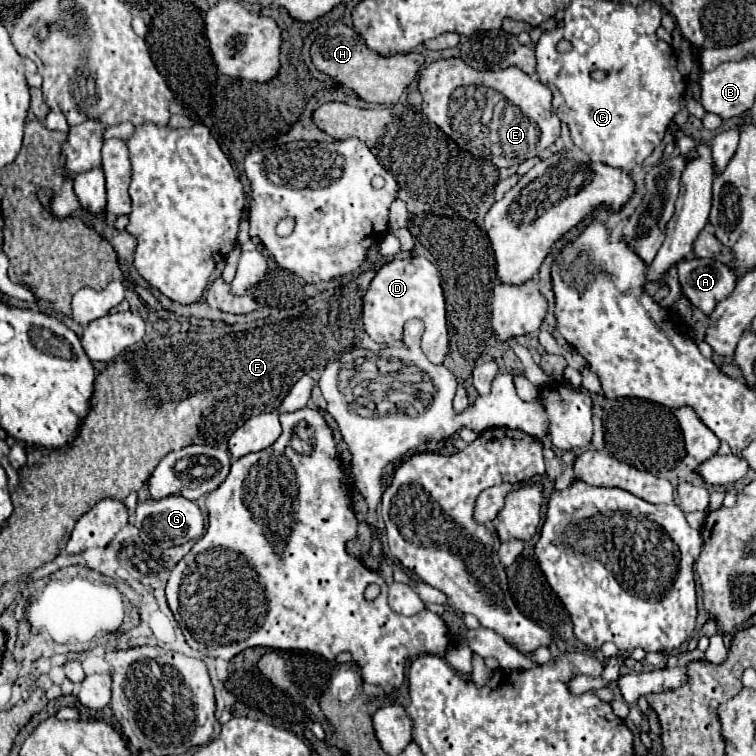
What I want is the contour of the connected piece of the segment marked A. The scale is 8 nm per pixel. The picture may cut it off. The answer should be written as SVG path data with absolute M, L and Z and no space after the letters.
M696 257L678 265L678 279L688 301L706 315L736 287L728 265Z

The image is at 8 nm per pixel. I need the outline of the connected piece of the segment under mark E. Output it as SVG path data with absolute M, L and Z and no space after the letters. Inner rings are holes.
M460 57L438 59L420 69L418 91L424 99L422 111L432 123L462 149L492 161L498 169L540 157L560 135L560 119L552 113L550 87L518 67L476 71ZM452 99L456 99L456 105L452 105Z

